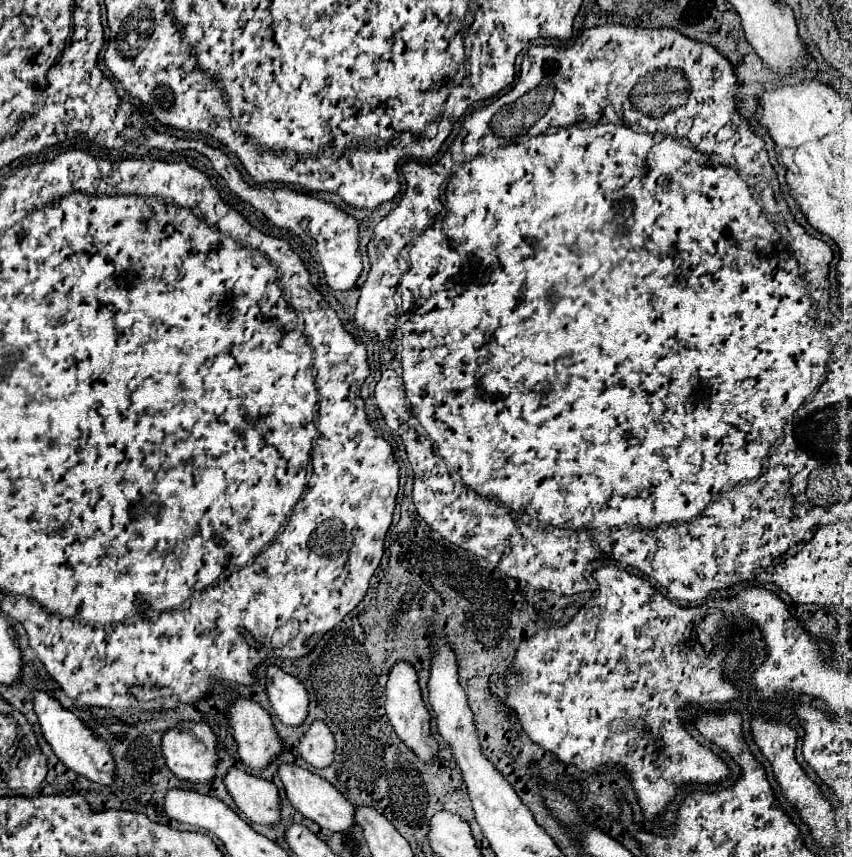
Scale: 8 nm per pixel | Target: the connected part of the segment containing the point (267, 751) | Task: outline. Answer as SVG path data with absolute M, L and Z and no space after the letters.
M239 698L229 706L227 718L233 726L239 756L249 768L263 770L283 752L285 744L277 734L269 712L253 700Z

